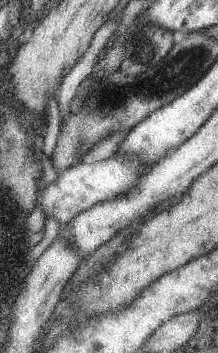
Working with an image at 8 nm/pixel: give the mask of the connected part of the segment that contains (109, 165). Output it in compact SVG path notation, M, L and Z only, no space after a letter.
M116 152L99 162L86 159L62 170L60 175L54 174L55 181L44 183L36 192L36 205L43 210L45 219L49 217L58 223L65 224L78 212L92 207L93 204L126 193L146 172L144 165L135 158L127 159L126 156L123 157Z

